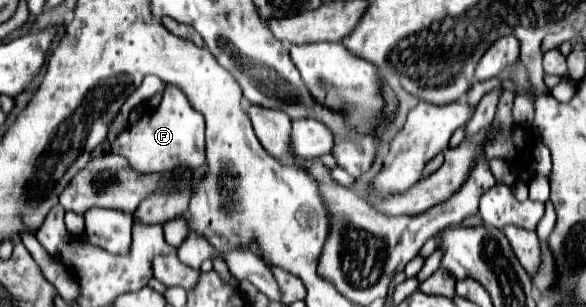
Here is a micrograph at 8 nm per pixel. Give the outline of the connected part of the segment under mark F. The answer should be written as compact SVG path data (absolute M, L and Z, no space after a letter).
M168 85L162 103L144 113L136 125L124 129L112 143L112 151L126 157L128 165L138 173L168 173L180 165L200 167L204 165L204 117L190 107L178 87Z

